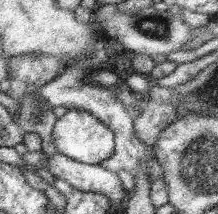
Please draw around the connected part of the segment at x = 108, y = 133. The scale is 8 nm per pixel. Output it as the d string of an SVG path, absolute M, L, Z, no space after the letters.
M77 108L68 109L55 122L52 140L58 153L65 154L72 160L91 165L102 164L103 160L110 159L116 151L115 132L91 112Z

